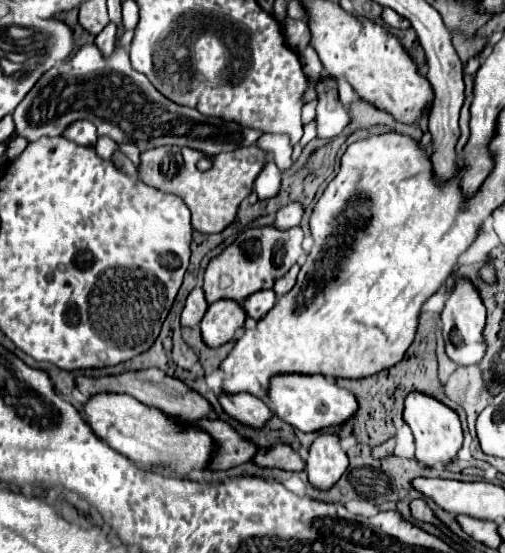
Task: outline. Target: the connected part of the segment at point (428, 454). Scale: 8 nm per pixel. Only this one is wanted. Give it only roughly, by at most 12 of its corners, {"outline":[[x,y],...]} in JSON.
{"outline":[[411,392],[403,418],[421,464],[449,464],[463,444],[455,410]]}

